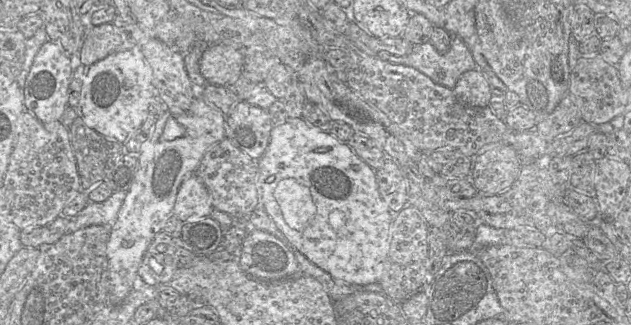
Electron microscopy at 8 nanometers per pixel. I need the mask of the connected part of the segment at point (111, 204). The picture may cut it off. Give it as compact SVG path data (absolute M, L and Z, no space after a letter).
M115 191L103 202L89 202L76 216L69 217L66 234L91 225L105 225L111 228L118 217L126 194L125 191Z

